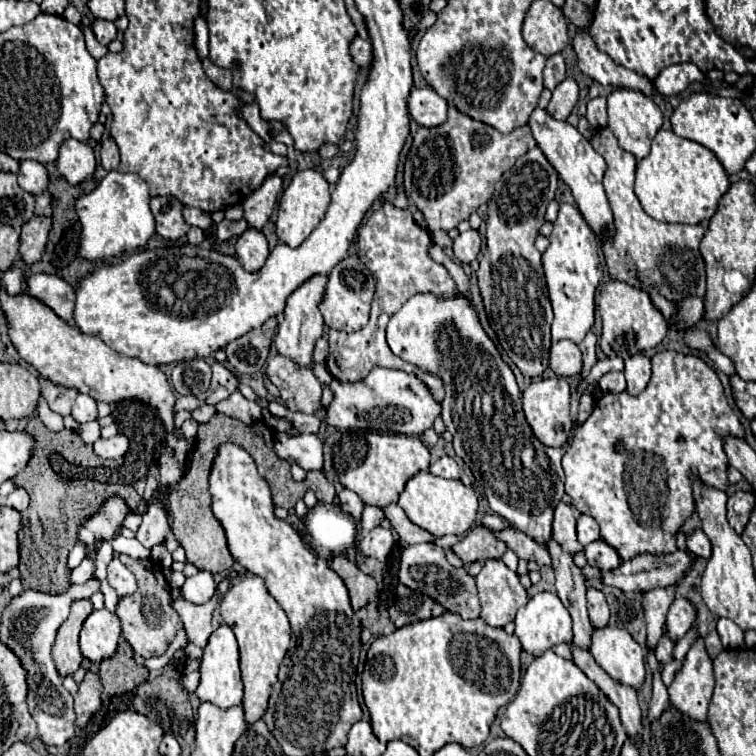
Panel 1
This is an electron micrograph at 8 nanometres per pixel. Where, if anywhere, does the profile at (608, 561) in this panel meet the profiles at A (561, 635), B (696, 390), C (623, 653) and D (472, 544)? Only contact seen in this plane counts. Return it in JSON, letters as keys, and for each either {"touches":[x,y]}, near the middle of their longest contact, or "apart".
{"A":"apart","B":{"touches":[613,548]},"C":"apart","D":"apart"}

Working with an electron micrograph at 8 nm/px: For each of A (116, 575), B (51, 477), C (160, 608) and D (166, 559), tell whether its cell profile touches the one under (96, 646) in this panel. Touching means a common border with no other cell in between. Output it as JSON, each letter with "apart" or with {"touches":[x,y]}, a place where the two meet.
{"A":"apart","B":"apart","C":{"touches":[120,622]},"D":"apart"}

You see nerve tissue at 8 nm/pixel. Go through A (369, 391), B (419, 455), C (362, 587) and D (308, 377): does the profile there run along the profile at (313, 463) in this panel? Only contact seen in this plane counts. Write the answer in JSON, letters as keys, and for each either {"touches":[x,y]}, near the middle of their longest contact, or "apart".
{"A":"apart","B":{"touches":[323,456]},"C":"apart","D":"apart"}

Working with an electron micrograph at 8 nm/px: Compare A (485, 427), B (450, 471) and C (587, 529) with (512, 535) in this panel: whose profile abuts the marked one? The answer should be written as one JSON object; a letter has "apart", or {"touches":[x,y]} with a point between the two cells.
{"A":{"touches":[529,536]},"B":"apart","C":"apart"}

